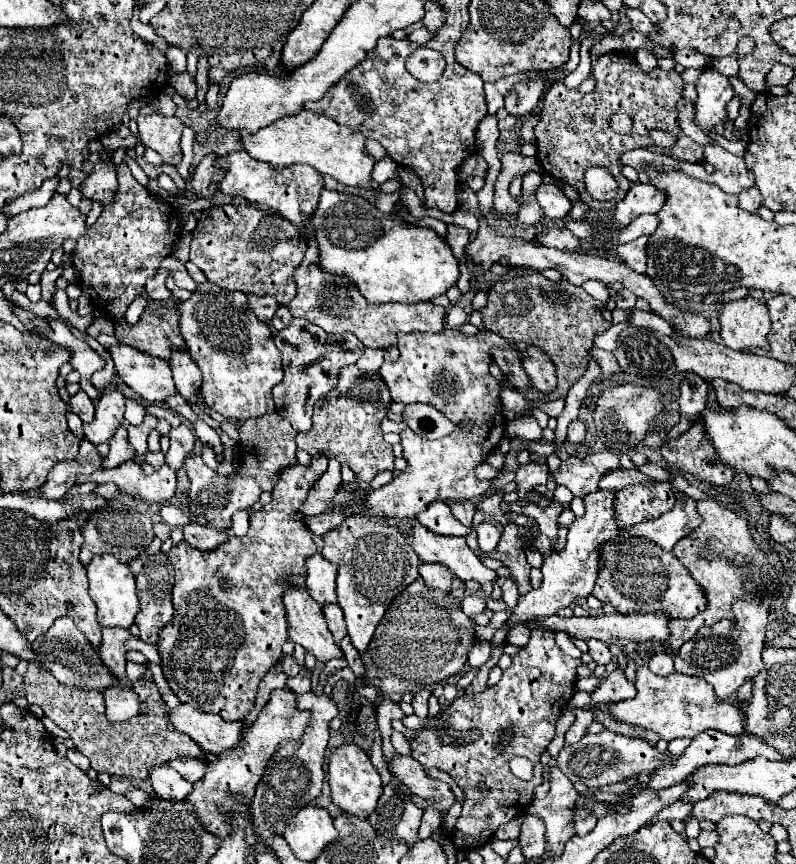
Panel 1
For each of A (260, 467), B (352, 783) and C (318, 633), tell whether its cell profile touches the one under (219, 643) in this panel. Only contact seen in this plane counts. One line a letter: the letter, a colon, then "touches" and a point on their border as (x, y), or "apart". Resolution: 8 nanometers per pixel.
A: touches (280, 474)
B: apart
C: touches (282, 600)

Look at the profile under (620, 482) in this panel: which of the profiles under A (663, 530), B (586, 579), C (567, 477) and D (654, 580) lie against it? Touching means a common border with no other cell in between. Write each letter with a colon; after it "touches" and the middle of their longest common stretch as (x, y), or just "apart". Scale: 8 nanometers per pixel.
A: apart
B: touches (606, 489)
C: touches (606, 475)
D: apart

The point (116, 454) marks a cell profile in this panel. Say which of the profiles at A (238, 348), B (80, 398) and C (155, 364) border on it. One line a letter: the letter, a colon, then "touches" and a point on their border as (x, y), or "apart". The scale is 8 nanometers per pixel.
A: apart
B: apart
C: apart

